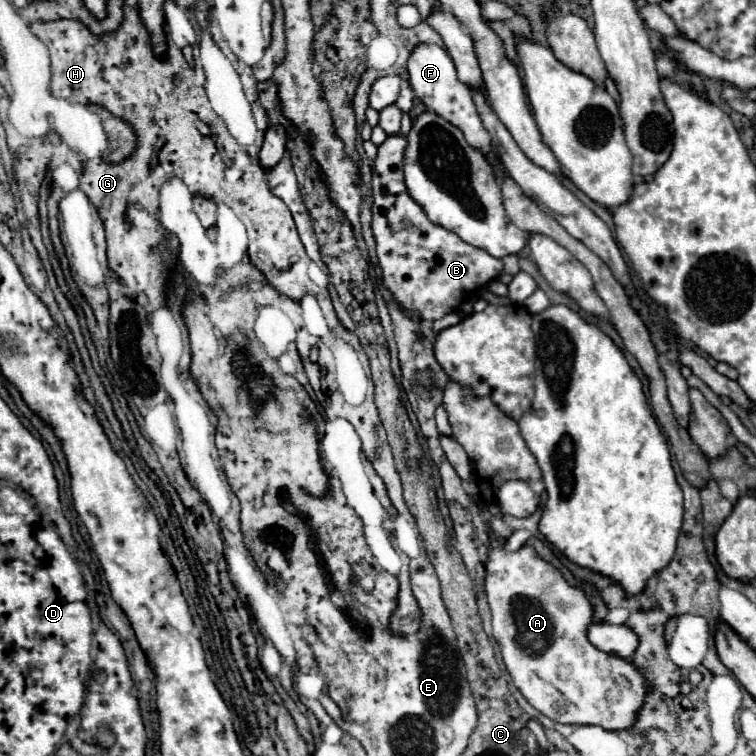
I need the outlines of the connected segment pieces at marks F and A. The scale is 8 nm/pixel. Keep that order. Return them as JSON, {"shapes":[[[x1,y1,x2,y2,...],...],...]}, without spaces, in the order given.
{"shapes":[[[418,45,410,55,408,73,410,73,412,91,426,103,426,107,430,107,430,111,442,115,446,121,450,121,452,125,462,129,466,141,474,149,482,151,484,155,494,151,492,139,490,139,488,131,484,129,484,125,476,113,476,105,472,101,470,89,456,77,456,67,454,67,450,55,446,53,446,49,442,49,438,45]],[[490,533,490,551,486,561,486,595,492,609,494,639,498,641,504,665,512,677,516,689,526,697,526,701,558,723,572,725,598,725,610,731,630,729,638,721,638,711,642,709,644,697,650,691,650,683,640,675,632,661,604,653,596,649,588,639,586,631,592,623,594,607,590,597,580,587,572,587,560,569,544,561,534,547,522,545,516,551,508,551,502,537]]]}

